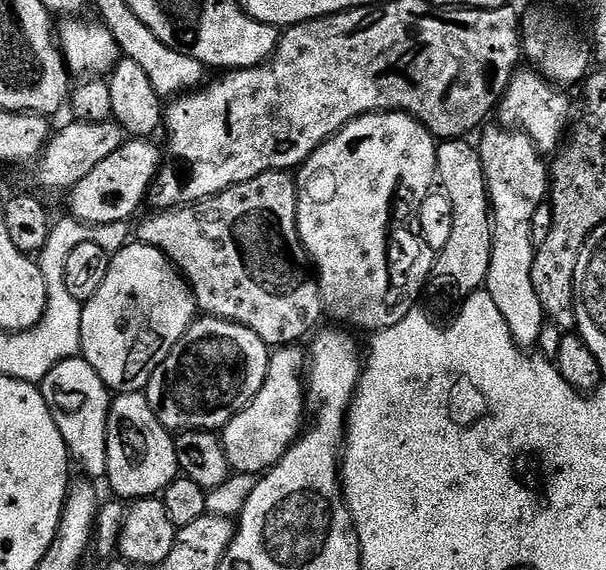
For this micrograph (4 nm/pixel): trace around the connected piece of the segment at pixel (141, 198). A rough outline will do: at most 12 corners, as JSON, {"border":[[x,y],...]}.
{"border":[[126,140],[68,191],[91,226],[128,223],[153,189],[163,150]]}

